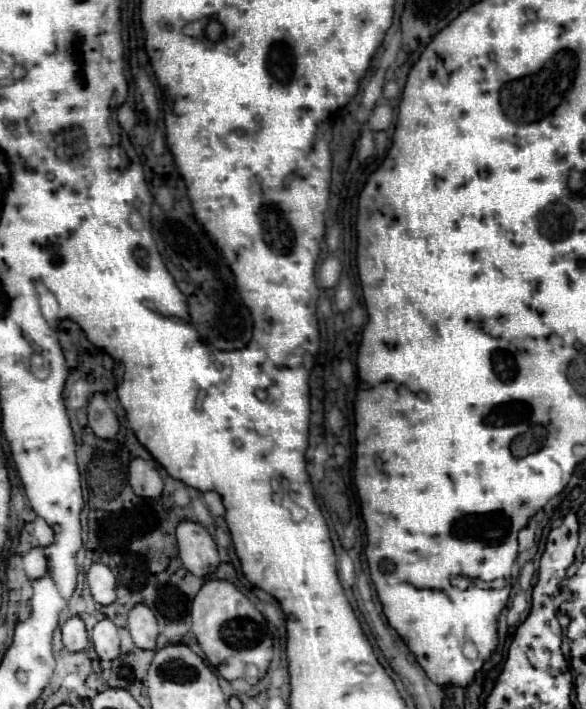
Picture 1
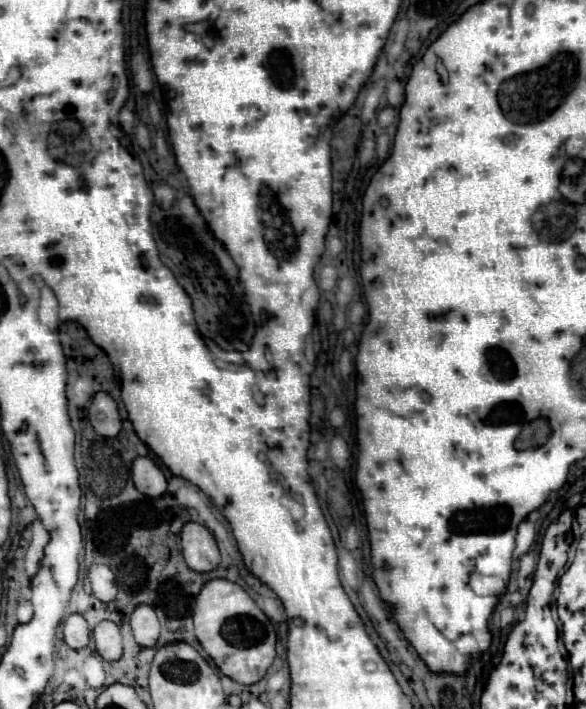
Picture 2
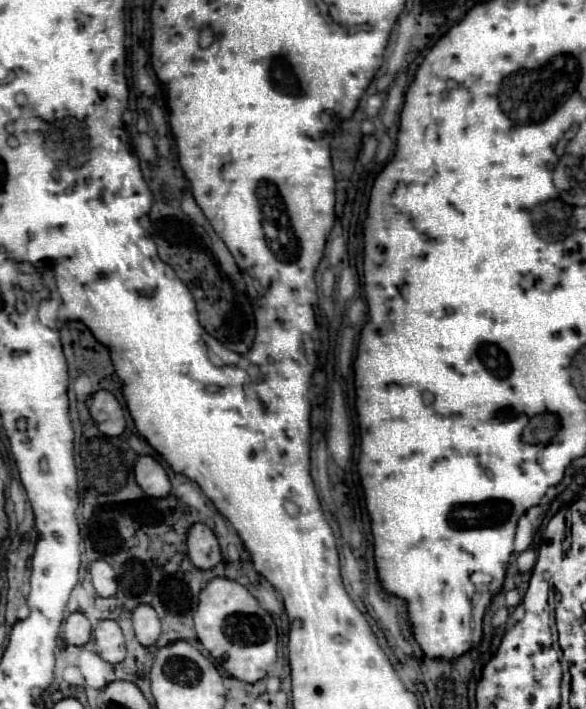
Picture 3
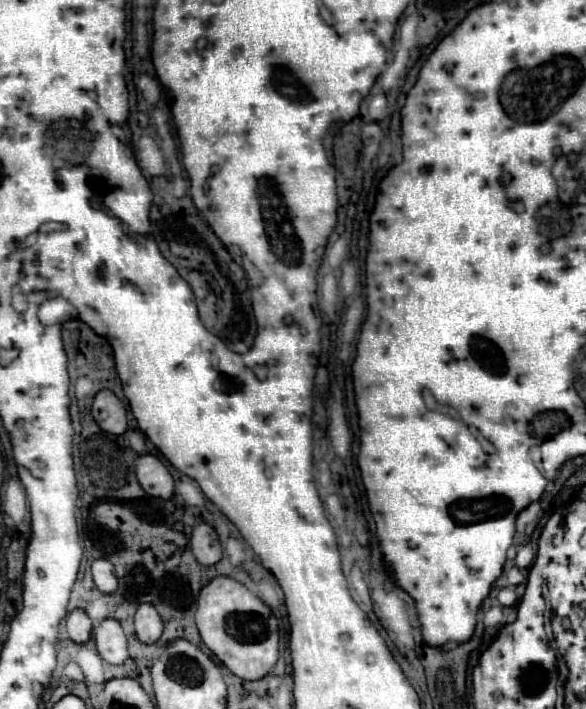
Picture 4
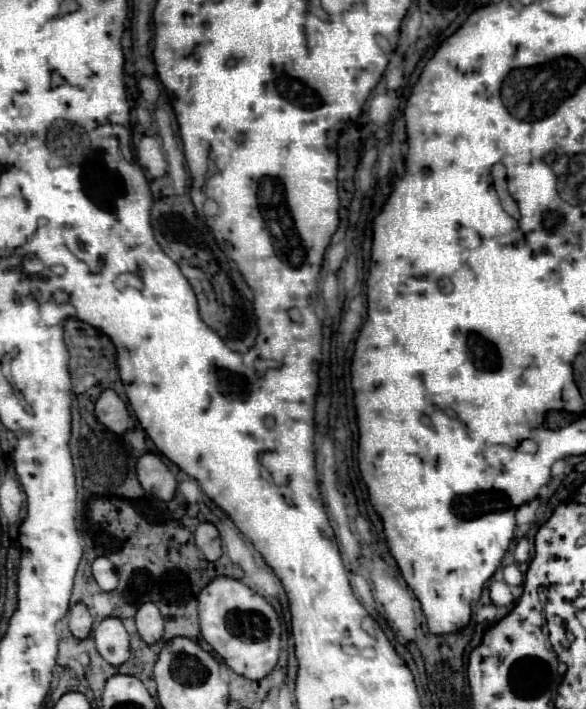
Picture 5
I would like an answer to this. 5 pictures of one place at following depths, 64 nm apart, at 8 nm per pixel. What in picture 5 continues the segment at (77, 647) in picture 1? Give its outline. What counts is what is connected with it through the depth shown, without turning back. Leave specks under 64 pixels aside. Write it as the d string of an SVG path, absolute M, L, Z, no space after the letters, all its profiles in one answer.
M78 602L76 606L70 608L68 616L68 626L70 626L70 632L76 636L76 638L88 638L90 632L92 632L92 624L94 624L94 618L90 616L86 604Z

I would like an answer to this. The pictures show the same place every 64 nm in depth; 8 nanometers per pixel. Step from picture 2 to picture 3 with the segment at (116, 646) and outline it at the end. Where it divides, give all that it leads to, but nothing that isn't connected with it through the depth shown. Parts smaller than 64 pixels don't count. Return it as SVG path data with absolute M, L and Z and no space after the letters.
M102 620L94 628L94 642L96 642L96 652L110 664L118 664L126 656L126 646L124 646L124 636L116 620Z

